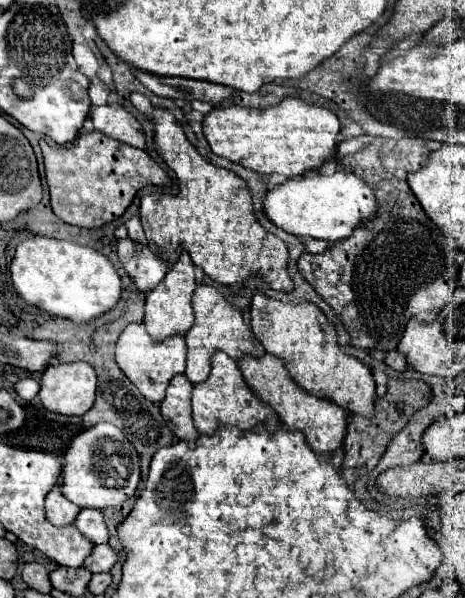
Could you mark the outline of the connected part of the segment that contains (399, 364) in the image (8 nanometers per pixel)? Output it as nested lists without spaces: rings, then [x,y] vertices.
[[[390,351],[390,353],[386,353],[384,363],[386,363],[388,367],[392,367],[394,371],[406,371],[406,369],[408,369],[406,357],[404,357],[400,351]]]

